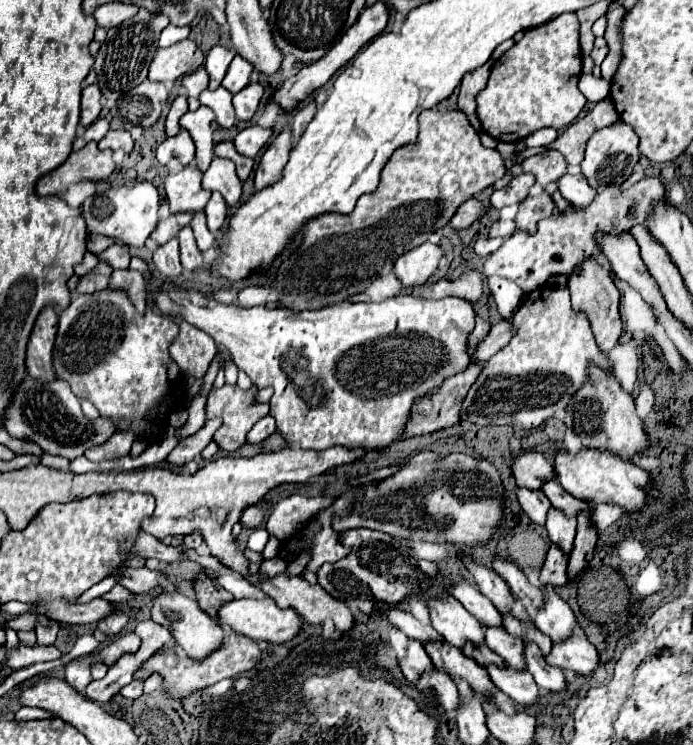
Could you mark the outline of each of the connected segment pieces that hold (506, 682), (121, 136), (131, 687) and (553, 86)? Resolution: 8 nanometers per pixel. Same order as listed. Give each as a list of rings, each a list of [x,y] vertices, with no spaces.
[[[488,666],[486,668],[494,686],[498,690],[502,690],[504,694],[508,694],[510,698],[514,698],[518,704],[530,708],[530,706],[536,706],[538,700],[540,700],[540,694],[538,694],[538,686],[536,682],[532,682],[532,674],[528,674],[528,670],[524,672],[516,672],[514,668],[496,668],[496,666]]]
[[[110,130],[100,142],[98,142],[98,148],[112,148],[112,150],[118,150],[122,148],[124,152],[132,152],[134,148],[134,140],[130,136],[130,132],[126,130]]]
[[[134,680],[134,682],[130,682],[120,694],[122,694],[124,698],[128,698],[128,700],[136,700],[136,698],[142,696],[142,692],[144,692],[142,688],[144,688],[144,682],[136,682],[136,680]]]
[[[560,14],[552,22],[538,26],[536,30],[526,30],[524,38],[516,42],[502,58],[496,60],[488,84],[476,94],[476,116],[486,134],[504,142],[524,140],[528,134],[552,126],[556,130],[566,128],[576,120],[576,116],[586,106],[586,98],[578,90],[578,78],[582,72],[582,50],[578,44],[578,18],[576,14]]]

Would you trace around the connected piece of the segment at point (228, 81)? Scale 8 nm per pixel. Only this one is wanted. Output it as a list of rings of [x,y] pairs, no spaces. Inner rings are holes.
[[[236,56],[222,80],[222,86],[232,94],[236,94],[250,82],[250,74],[252,74],[252,64],[242,56]]]

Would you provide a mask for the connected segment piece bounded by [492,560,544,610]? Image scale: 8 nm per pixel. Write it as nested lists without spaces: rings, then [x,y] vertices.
[[[494,560],[492,570],[498,572],[506,580],[506,584],[510,586],[510,590],[514,592],[516,598],[530,598],[530,602],[536,610],[544,604],[544,592],[540,588],[532,586],[516,564],[512,564],[508,560]]]

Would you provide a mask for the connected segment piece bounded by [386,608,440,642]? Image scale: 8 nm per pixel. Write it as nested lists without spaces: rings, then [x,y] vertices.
[[[388,608],[388,618],[390,622],[400,628],[410,640],[418,640],[418,642],[432,642],[436,638],[440,638],[440,634],[436,634],[436,630],[432,630],[432,626],[424,626],[420,624],[410,612],[400,610],[400,608]]]

